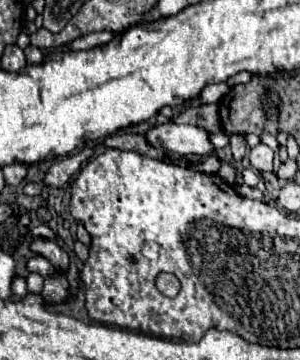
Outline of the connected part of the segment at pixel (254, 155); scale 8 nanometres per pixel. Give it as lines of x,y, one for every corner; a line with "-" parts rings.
259,143
257,147
253,147
249,151
249,161
251,161
253,169
257,169
261,173
267,173
273,169
273,157
275,157
275,151
263,143

